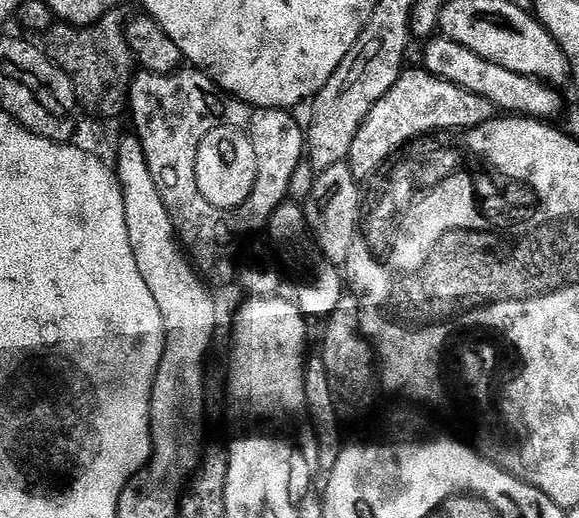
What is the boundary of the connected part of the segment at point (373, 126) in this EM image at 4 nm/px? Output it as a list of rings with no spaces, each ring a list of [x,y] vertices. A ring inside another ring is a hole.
[[[425,69],[418,70],[404,70],[398,81],[392,84],[389,93],[385,93],[385,97],[373,105],[361,129],[357,129],[357,137],[353,137],[353,145],[345,160],[357,181],[369,178],[398,147],[406,148],[412,141],[432,133],[455,133],[460,129],[476,127],[496,114],[495,104],[487,99],[446,83]]]

